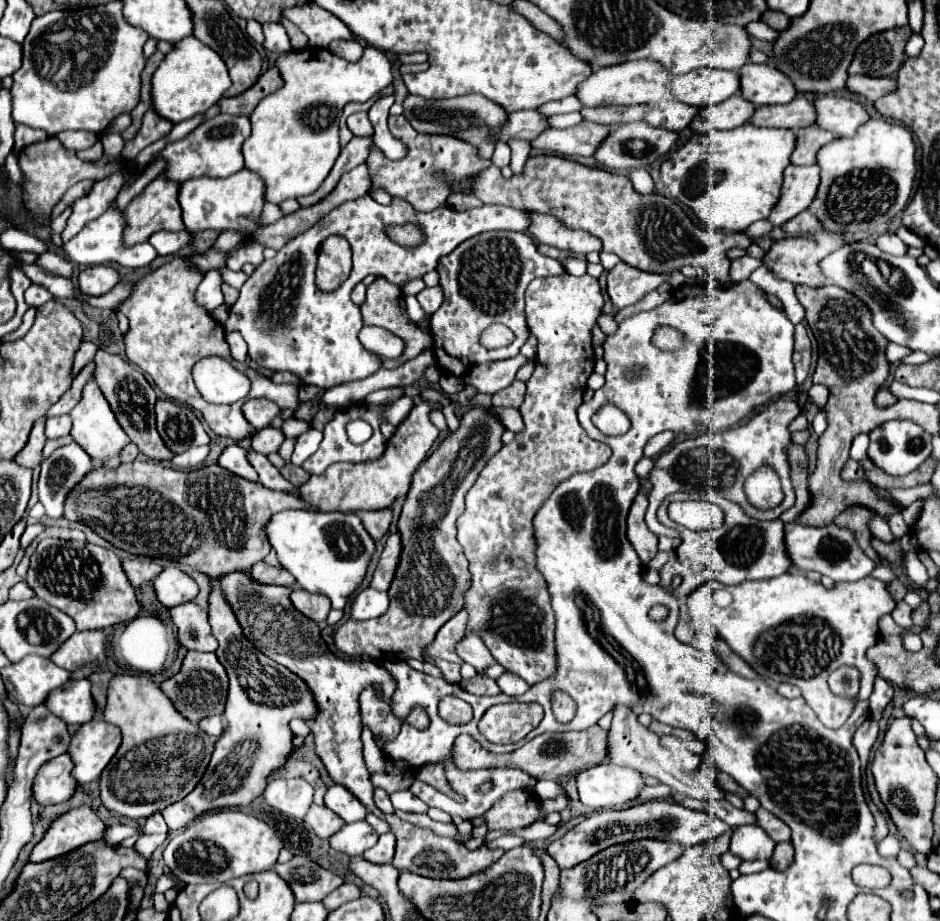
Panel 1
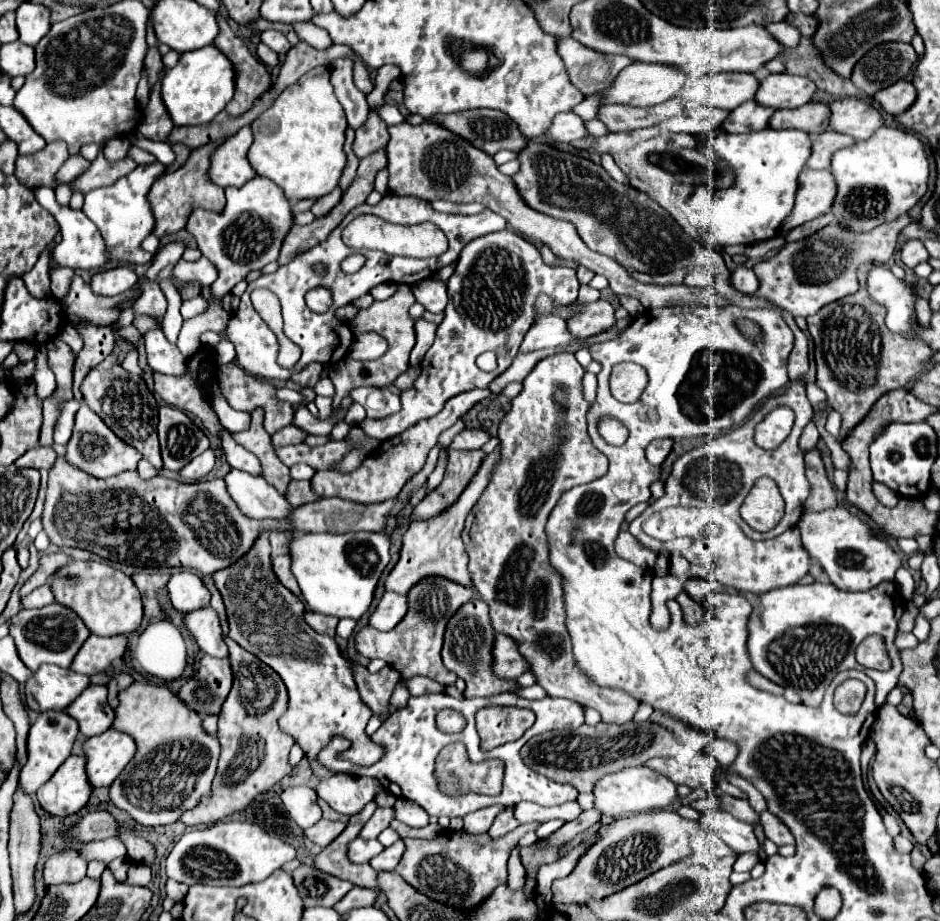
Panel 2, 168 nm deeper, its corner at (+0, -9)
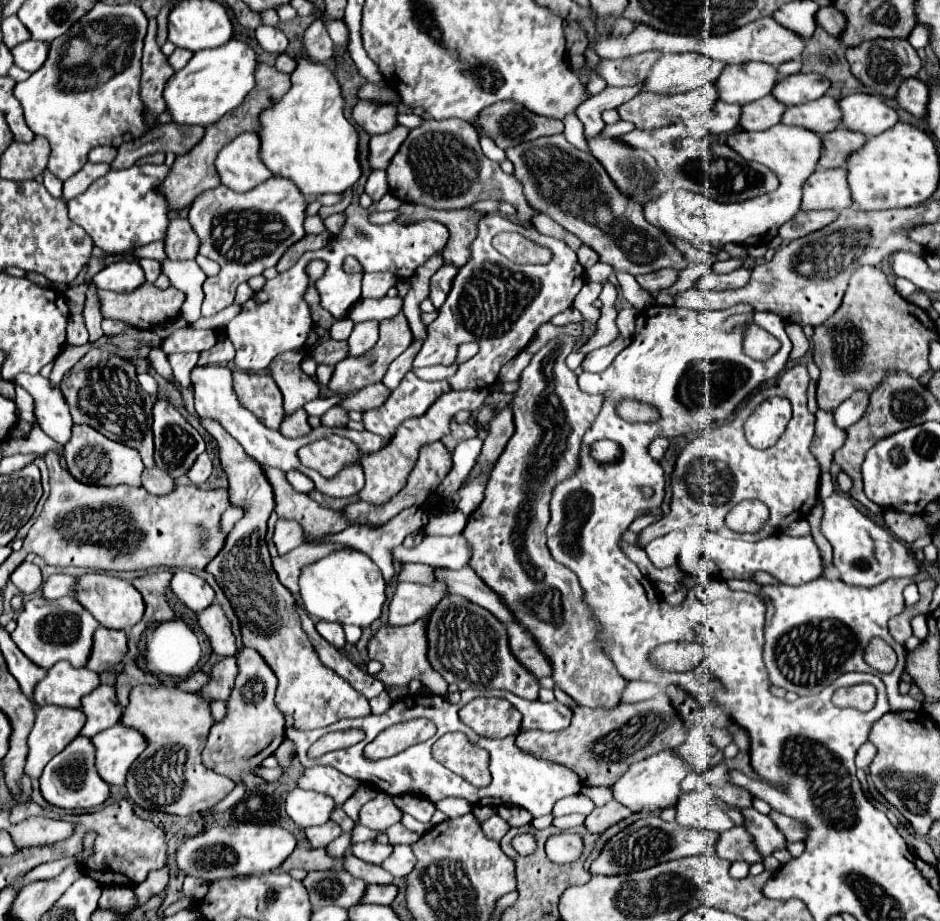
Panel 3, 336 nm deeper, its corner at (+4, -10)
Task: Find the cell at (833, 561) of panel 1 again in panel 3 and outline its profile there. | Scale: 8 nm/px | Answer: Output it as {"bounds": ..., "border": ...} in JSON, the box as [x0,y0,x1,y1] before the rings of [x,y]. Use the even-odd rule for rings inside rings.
{"bounds":[821,494,919,586],"border":[[[831,494],[823,500],[825,514],[821,530],[833,546],[833,566],[839,570],[841,580],[855,586],[877,586],[887,578],[905,578],[919,572],[919,562],[909,552],[905,542],[897,540],[889,530],[877,526],[873,520],[863,516],[847,496]]]}

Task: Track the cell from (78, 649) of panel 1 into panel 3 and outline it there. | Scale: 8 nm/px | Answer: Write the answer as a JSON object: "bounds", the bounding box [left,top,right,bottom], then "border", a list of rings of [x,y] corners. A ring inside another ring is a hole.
{"bounds":[87,628,127,674],"border":[[[99,628],[95,632],[93,652],[87,662],[87,668],[97,674],[103,670],[109,670],[121,662],[125,652],[127,652],[127,636],[123,630]]]}

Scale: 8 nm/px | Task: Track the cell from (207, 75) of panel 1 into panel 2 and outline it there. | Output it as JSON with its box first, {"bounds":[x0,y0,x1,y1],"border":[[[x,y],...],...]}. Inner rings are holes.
{"bounds":[161,45,235,127],"border":[[[213,45],[183,53],[179,63],[173,69],[169,69],[167,75],[163,75],[161,79],[161,97],[171,115],[171,121],[177,127],[203,125],[213,121],[213,117],[219,111],[223,111],[233,97],[235,89],[233,77],[235,75],[229,59]]]}

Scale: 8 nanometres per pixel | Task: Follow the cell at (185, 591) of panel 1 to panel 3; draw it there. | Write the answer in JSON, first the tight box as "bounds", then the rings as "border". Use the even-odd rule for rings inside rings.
{"bounds":[171,570,215,612],"border":[[[183,570],[175,572],[173,574],[173,580],[171,580],[171,590],[193,612],[205,610],[215,600],[213,588],[201,576],[197,576],[193,572],[183,572]]]}

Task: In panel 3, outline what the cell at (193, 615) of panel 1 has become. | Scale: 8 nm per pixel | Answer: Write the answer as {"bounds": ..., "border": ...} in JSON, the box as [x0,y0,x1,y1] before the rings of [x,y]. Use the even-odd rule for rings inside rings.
{"bounds":[197,602,237,656],"border":[[[213,602],[209,608],[197,614],[201,630],[209,636],[213,652],[219,656],[233,656],[237,652],[237,642],[231,630],[231,620],[223,612],[219,602]]]}

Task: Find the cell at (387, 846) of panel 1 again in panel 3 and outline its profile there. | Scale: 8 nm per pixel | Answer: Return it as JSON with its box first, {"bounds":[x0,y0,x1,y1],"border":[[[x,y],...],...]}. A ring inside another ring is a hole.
{"bounds":[381,846,417,880],"border":[[[395,846],[393,856],[389,856],[389,860],[385,860],[385,864],[381,864],[381,866],[387,872],[391,872],[395,876],[395,880],[403,880],[405,876],[411,874],[415,864],[417,864],[417,858],[409,846]]]}

